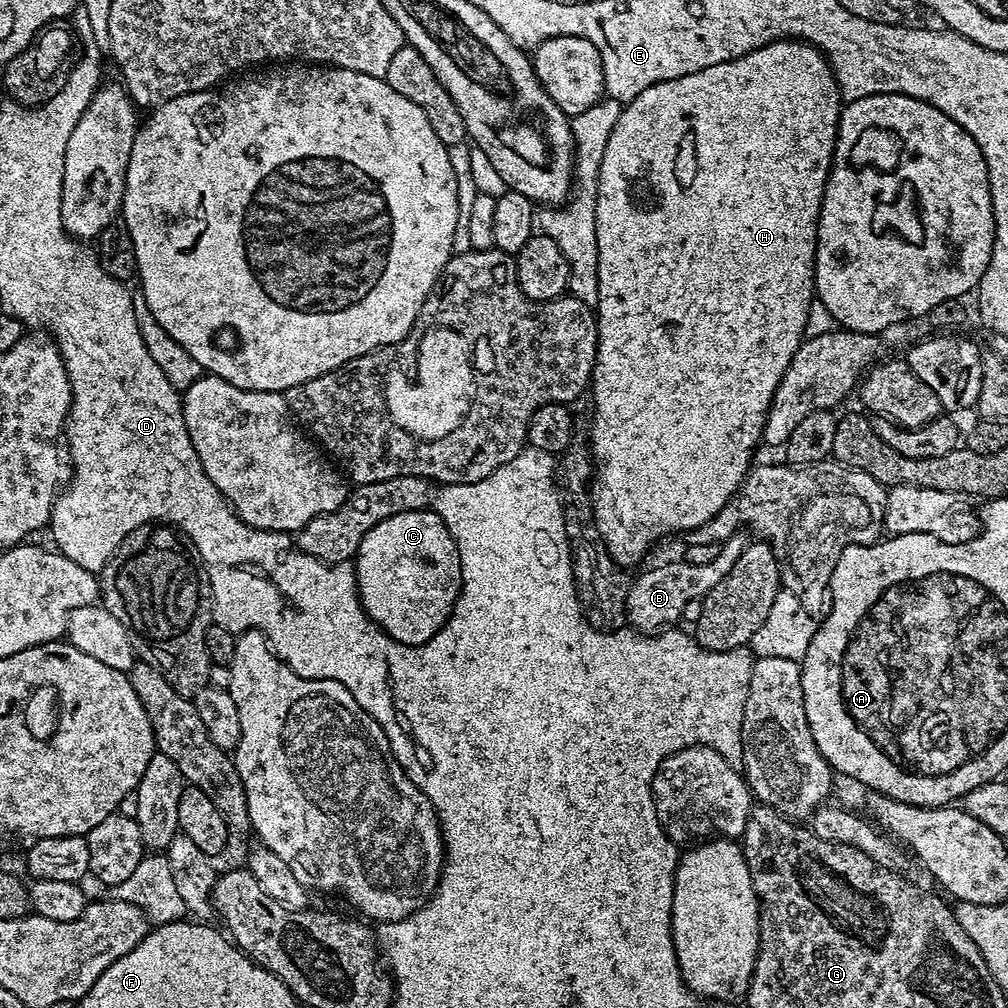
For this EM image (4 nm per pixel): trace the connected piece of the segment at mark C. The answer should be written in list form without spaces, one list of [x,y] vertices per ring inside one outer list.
[[[436,510],[402,512],[392,519],[373,523],[360,543],[358,556],[361,559],[358,585],[362,604],[375,623],[377,620],[388,625],[396,636],[404,636],[414,628],[411,615],[395,616],[396,610],[401,609],[404,591],[444,592],[444,584],[452,584],[458,578],[456,543]]]

